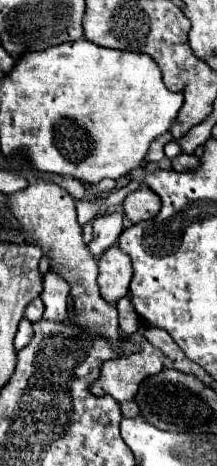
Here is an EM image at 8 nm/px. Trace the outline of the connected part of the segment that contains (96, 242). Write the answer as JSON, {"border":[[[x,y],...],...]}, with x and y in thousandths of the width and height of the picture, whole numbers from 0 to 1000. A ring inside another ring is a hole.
{"border":[[[512,455],[512,459],[447,464],[429,472],[429,519],[410,524],[410,536],[438,549],[456,549],[502,528],[539,524],[558,498],[567,498],[567,459],[558,455]]]}

